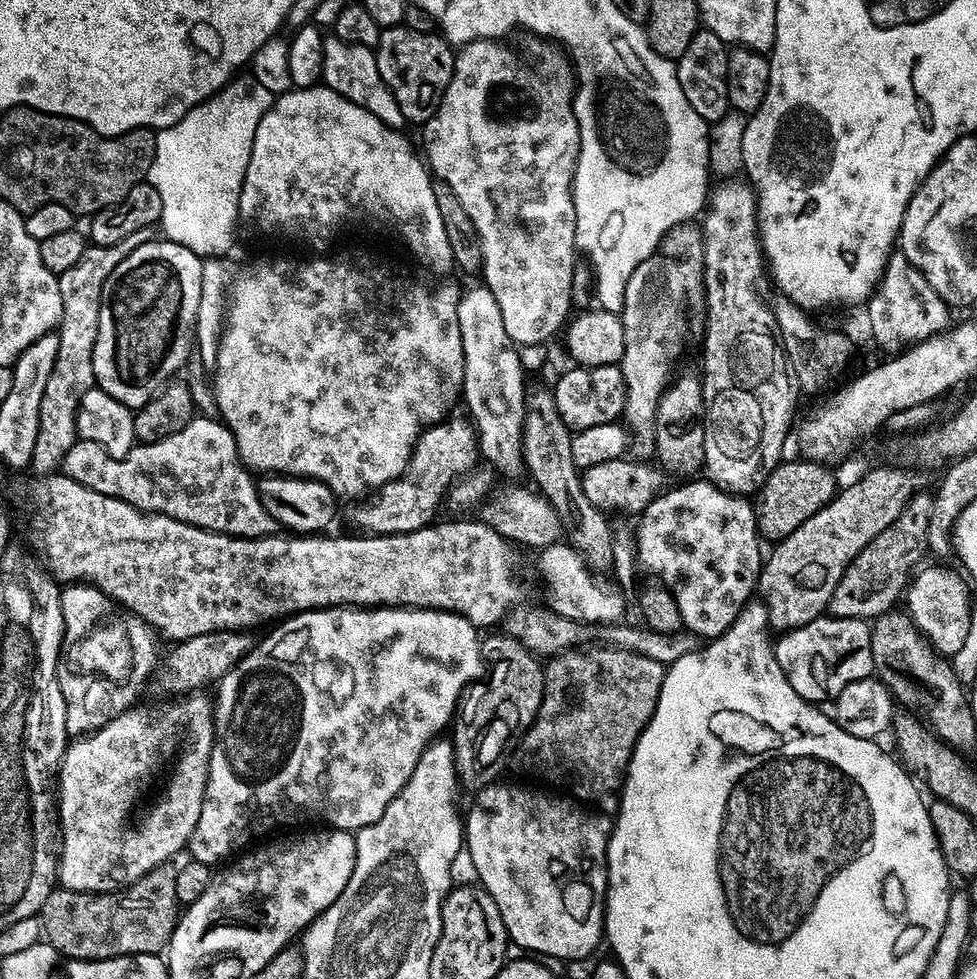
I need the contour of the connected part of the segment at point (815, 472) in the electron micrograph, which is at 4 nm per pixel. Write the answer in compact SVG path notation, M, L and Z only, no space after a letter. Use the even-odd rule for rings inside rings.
M795 458L787 462L781 461L777 464L774 471L767 476L763 484L757 489L753 497L753 508L755 510L755 520L757 532L760 533L763 539L778 542L793 533L798 526L802 525L806 520L813 516L822 506L826 505L833 499L838 491L838 483L833 472L828 469L827 465L819 461L806 460L803 458Z

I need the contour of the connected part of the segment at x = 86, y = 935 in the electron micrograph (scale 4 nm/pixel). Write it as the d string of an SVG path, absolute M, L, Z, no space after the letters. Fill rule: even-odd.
M172 862L160 864L119 895L53 890L42 909L42 932L47 943L53 944L57 953L68 960L102 960L109 956L159 953L167 945L178 919L174 890L176 869L177 865Z

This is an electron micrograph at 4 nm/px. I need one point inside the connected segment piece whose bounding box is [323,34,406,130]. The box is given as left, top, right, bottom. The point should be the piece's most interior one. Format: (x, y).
(350, 69)

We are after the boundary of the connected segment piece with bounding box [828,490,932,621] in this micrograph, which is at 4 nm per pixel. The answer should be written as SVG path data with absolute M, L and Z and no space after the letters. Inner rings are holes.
M921 490L902 510L902 514L874 542L870 542L846 566L846 574L834 586L834 594L828 603L828 612L844 618L871 621L897 607L896 599L908 588L910 577L928 552L928 523L932 509L932 496Z

